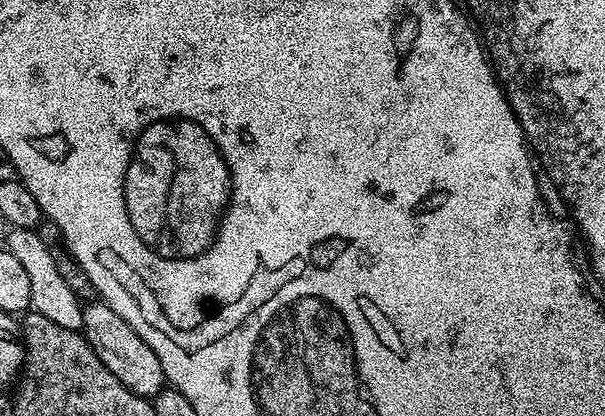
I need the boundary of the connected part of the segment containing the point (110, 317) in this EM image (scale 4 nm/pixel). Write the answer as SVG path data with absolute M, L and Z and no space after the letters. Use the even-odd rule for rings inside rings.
M88 302L83 305L84 326L82 335L88 345L98 354L98 358L134 394L145 398L155 398L166 386L162 362L158 362L158 354L142 342L142 338L131 328L126 321L109 304L103 302Z

